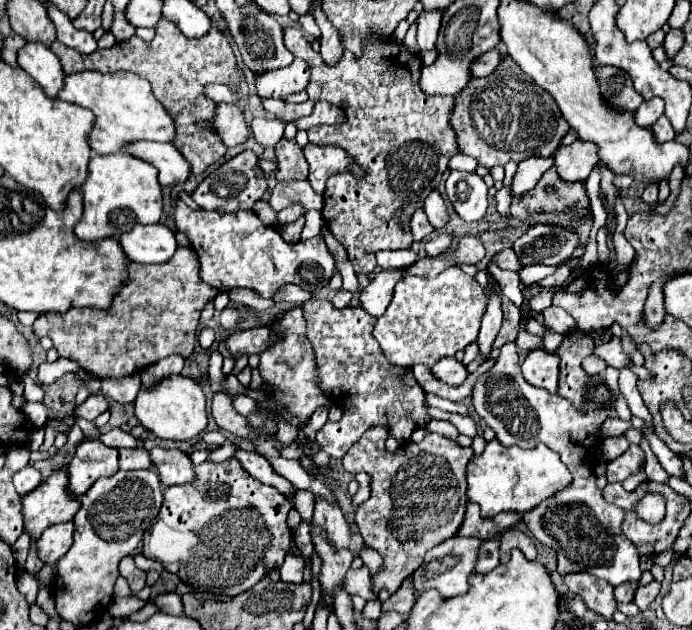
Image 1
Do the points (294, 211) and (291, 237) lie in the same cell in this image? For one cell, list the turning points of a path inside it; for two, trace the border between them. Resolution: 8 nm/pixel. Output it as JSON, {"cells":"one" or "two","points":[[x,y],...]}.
{"cells":"two","points":[[279,229],[284,228],[286,225],[293,223],[294,221],[297,221],[301,216],[305,215]]}

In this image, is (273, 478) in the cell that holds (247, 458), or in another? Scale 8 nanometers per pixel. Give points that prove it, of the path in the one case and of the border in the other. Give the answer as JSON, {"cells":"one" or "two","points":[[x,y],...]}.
{"cells":"one","points":[[257,473]]}

